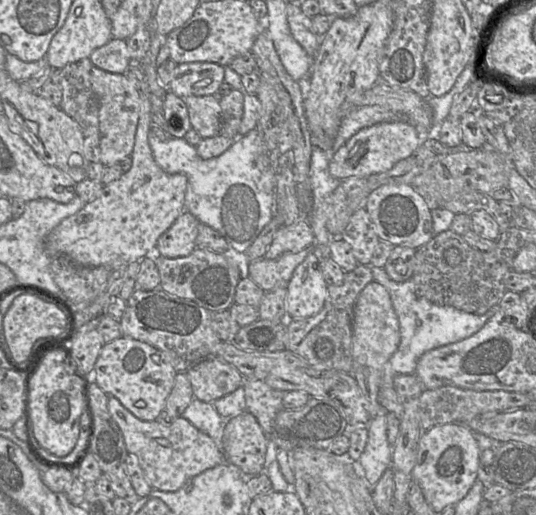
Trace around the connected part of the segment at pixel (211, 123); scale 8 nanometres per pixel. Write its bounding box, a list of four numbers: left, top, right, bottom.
[183,95,221,138]

